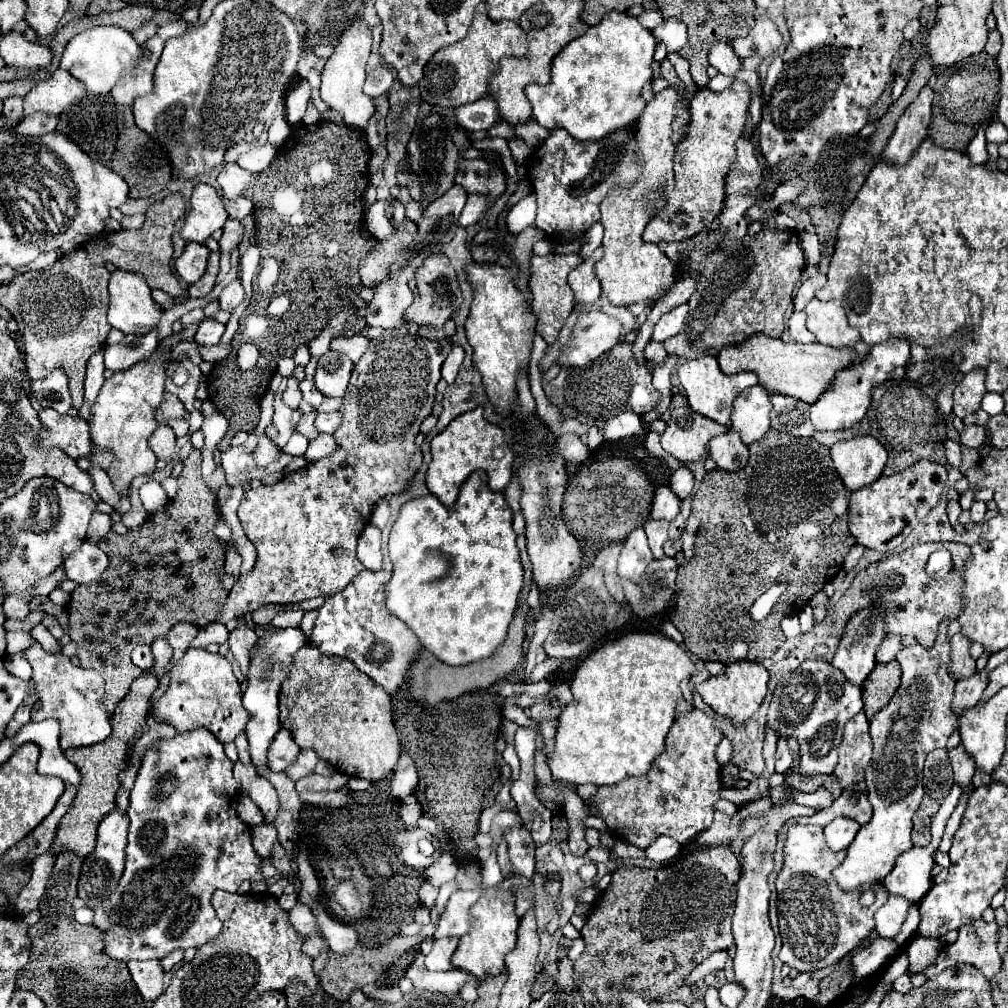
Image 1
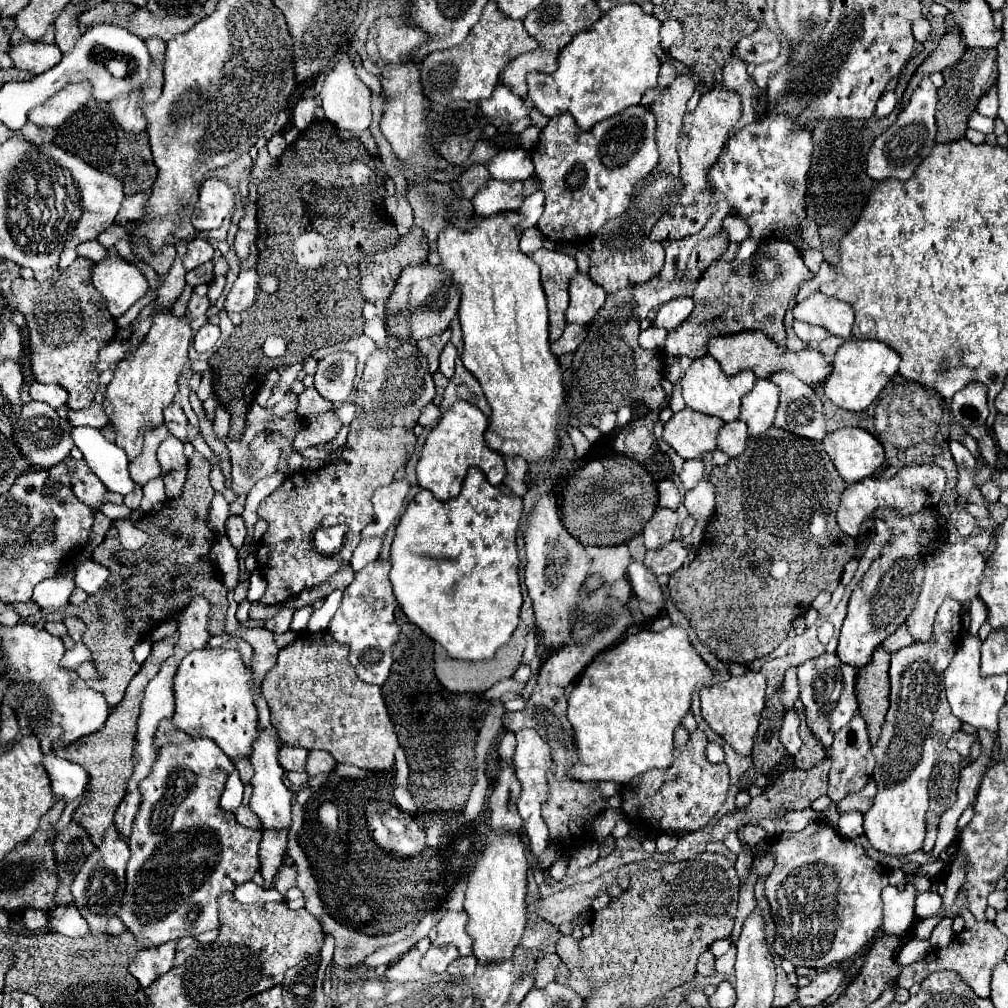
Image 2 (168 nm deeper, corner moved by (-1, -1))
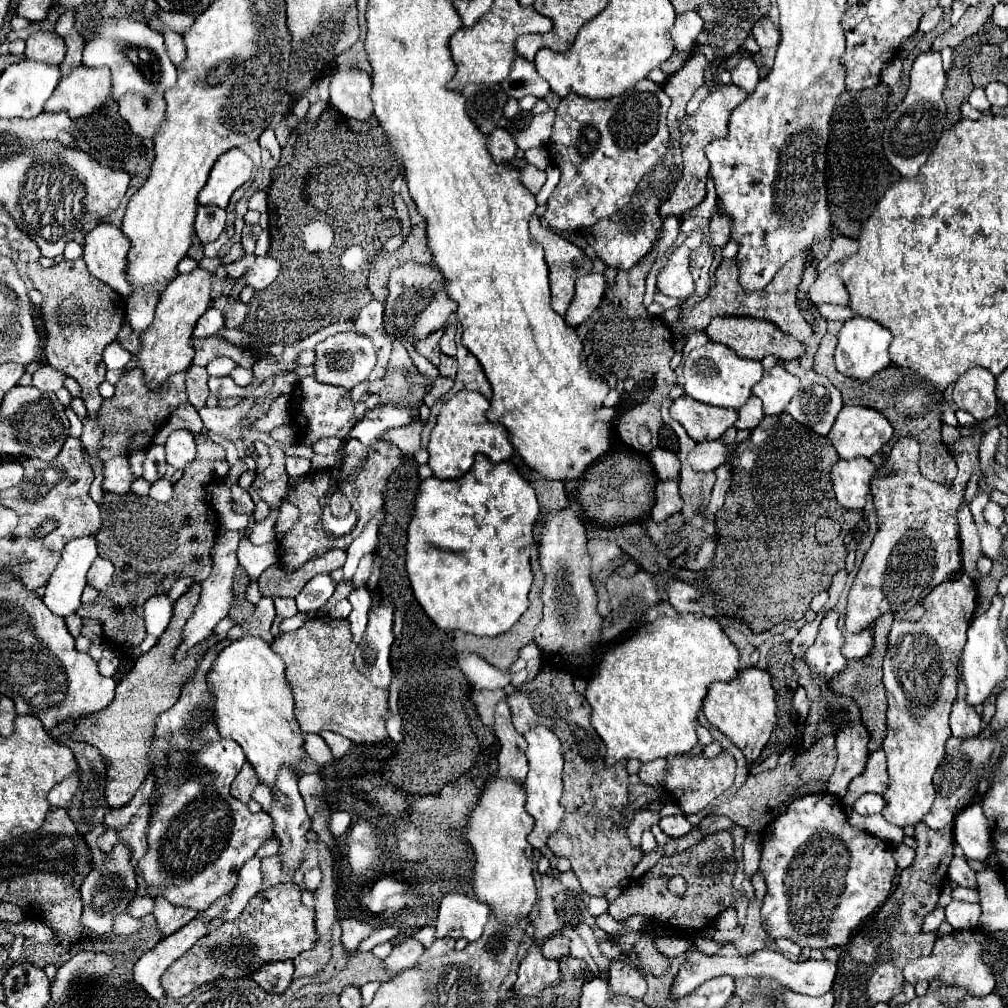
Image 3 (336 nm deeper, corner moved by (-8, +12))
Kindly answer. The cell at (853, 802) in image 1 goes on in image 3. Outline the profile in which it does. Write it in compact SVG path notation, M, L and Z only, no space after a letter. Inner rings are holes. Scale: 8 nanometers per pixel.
M873 751L869 755L869 765L865 767L865 773L857 775L847 789L847 795L843 797L843 805L845 807L853 807L855 799L861 797L863 793L879 793L883 795L887 789L889 777L887 777L887 767L885 767L885 753Z

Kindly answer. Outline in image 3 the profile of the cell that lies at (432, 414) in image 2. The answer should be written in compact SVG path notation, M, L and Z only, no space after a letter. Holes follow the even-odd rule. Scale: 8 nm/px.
M437 377L437 379L433 381L429 393L423 397L423 403L425 403L427 407L431 407L431 405L433 405L441 395L445 395L451 387L453 387L453 379L449 379L449 377Z

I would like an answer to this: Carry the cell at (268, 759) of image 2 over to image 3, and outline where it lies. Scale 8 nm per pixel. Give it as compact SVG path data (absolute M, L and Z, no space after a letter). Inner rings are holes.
M279 769L277 787L283 795L289 797L289 809L285 809L277 799L271 809L271 819L275 821L275 837L279 841L279 857L283 869L293 873L297 871L307 855L307 831L311 829L311 819L305 813L305 805L301 793L297 789L297 775L289 769Z

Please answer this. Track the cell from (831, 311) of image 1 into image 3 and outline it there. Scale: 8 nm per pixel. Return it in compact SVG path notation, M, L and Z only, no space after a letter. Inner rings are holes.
M841 263L829 265L823 273L817 275L815 283L809 287L809 299L811 299L815 305L825 305L825 303L847 305L847 303L849 303L847 289L845 289L841 277L837 275L839 265L841 265Z

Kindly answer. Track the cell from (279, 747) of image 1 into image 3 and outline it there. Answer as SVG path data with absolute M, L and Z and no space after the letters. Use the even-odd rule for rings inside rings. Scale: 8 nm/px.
M309 733L305 735L305 751L307 755L317 763L317 765L327 765L333 761L333 755L329 751L329 747L325 745L325 741L315 735L315 733Z

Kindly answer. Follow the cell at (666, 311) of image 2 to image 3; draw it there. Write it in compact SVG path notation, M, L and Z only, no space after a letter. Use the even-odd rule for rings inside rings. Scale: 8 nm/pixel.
M683 245L671 251L665 267L657 275L657 289L663 295L677 299L687 299L689 295L693 295L695 285L689 273L689 247Z

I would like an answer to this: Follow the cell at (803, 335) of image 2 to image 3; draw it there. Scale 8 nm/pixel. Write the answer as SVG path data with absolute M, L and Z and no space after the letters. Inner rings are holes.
M821 305L819 313L823 319L829 319L829 321L847 321L855 315L851 307L841 307L841 305Z

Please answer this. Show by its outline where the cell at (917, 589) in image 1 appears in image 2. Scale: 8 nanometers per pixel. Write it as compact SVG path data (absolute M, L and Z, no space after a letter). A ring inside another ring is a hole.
M958 542L958 544L944 544L938 552L926 556L924 560L924 580L920 586L920 596L916 600L916 606L912 614L906 618L906 626L910 630L910 636L914 640L930 640L932 638L932 626L934 626L934 616L942 602L946 598L958 600L962 606L968 604L972 598L978 596L978 584L980 576L984 570L984 556L978 548L970 546L968 542Z

